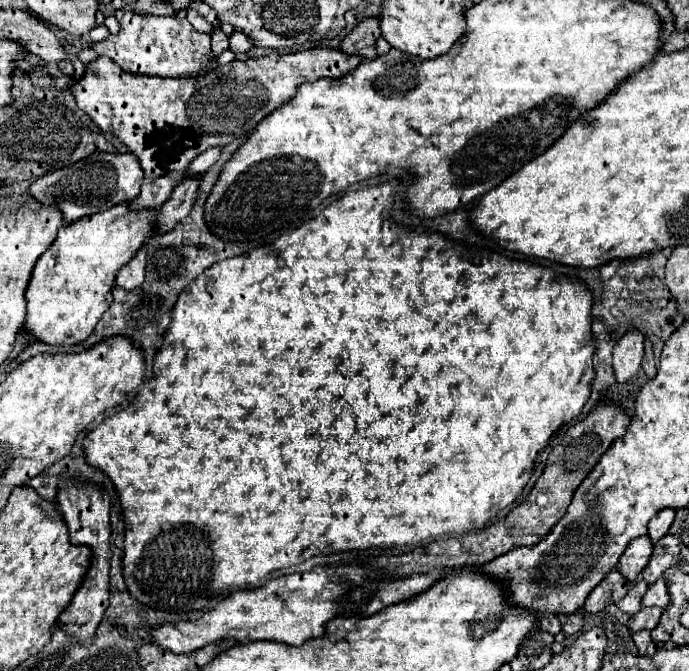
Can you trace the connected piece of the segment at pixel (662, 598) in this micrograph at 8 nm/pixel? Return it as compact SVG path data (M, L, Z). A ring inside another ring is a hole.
M660 578L656 580L648 592L644 594L642 598L642 606L660 606L660 608L666 608L670 604L670 594L668 594L668 586L666 586L666 580Z

